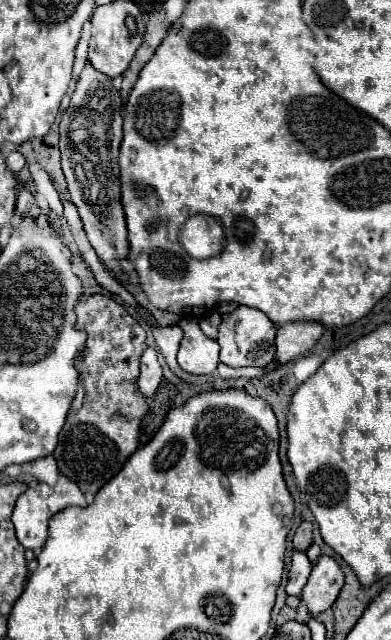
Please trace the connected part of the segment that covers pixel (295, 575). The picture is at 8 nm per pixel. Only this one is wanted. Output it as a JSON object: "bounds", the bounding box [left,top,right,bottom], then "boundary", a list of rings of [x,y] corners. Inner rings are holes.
{"bounds":[287,551,311,595],"boundary":[[[293,551],[291,553],[291,567],[289,567],[289,579],[287,579],[287,593],[289,595],[299,595],[303,585],[307,583],[311,575],[311,561],[307,559],[305,553]]]}

